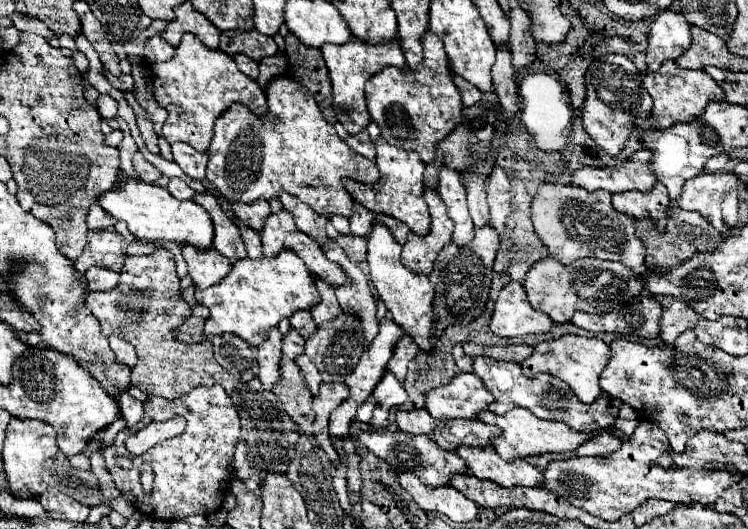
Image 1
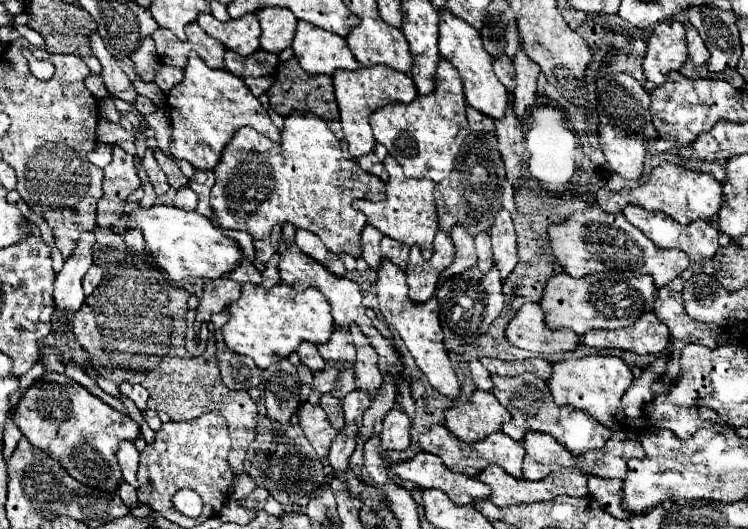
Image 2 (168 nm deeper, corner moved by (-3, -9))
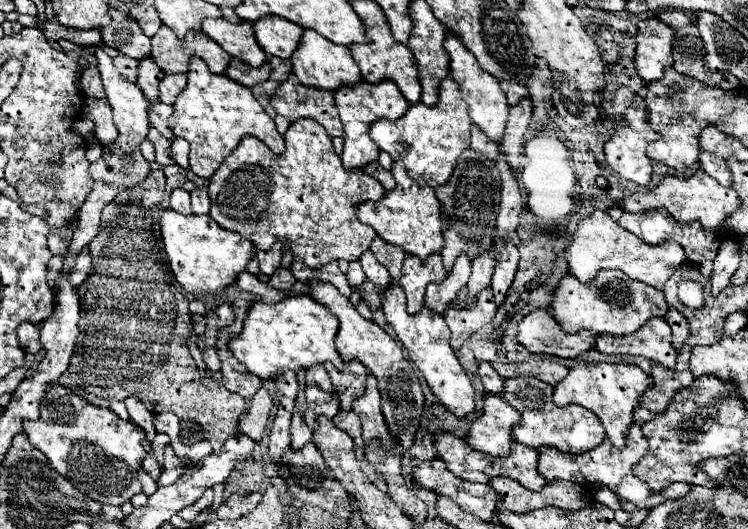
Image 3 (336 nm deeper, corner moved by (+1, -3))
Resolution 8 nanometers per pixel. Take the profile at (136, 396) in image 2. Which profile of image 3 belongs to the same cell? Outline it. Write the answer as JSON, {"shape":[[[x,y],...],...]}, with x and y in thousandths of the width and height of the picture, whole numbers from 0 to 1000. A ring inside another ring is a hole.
{"shape":[[[171,747],[171,750],[166,754],[166,766],[171,769],[174,792],[176,792],[182,803],[187,803],[187,807],[195,815],[198,834],[203,834],[206,822],[209,822],[209,811],[206,811],[206,803],[203,803],[203,781],[198,781],[198,773],[187,762],[187,754],[184,754],[182,747]]]}

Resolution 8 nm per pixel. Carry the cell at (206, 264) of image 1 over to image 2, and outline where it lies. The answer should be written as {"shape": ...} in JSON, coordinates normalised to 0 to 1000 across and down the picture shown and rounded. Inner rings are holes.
{"shape":[[[297,524],[289,531],[275,531],[273,543],[273,558],[267,565],[267,584],[262,592],[262,611],[259,611],[259,629],[262,637],[267,633],[267,618],[270,611],[281,611],[286,592],[294,592],[305,580],[305,573],[316,569],[321,561],[321,535]]]}

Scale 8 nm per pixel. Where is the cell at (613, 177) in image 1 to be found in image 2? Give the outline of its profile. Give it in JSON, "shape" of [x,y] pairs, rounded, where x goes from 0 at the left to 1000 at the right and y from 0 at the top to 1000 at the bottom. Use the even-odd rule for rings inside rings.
{"shape":[[[885,308],[882,316],[877,316],[872,323],[866,346],[861,346],[845,361],[829,361],[829,365],[802,361],[797,384],[799,384],[799,391],[805,391],[813,403],[829,403],[840,384],[848,384],[866,399],[885,399],[885,403],[901,410],[906,422],[917,425],[930,414],[949,418],[952,410],[957,410],[963,391],[968,388],[968,365],[965,365],[965,346],[960,346],[949,327]]]}

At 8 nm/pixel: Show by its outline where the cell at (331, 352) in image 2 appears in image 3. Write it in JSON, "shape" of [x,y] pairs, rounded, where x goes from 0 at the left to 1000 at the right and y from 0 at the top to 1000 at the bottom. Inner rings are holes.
{"shape":[[[460,682],[460,698],[452,701],[444,686],[433,686],[447,735],[455,743],[457,773],[471,773],[471,750],[481,750],[487,739],[489,698],[479,682]]]}

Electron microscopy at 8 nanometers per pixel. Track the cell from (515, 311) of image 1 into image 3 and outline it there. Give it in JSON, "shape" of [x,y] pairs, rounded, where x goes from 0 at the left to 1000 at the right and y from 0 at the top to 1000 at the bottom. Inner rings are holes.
{"shape":[[[717,584],[706,592],[690,626],[690,645],[711,667],[738,667],[746,675],[773,675],[775,667],[794,660],[797,629],[775,622],[762,633],[743,614],[741,599],[730,584]]]}

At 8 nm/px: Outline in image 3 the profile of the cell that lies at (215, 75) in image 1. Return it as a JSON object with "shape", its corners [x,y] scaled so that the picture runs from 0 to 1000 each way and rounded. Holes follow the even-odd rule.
{"shape":[[[267,108],[254,112],[251,161],[233,195],[233,214],[225,225],[225,240],[235,259],[254,270],[254,319],[265,335],[283,335],[294,308],[310,289],[326,255],[340,255],[353,267],[366,289],[380,285],[380,263],[369,248],[366,229],[356,217],[337,172],[318,161],[302,142],[289,142]]]}

